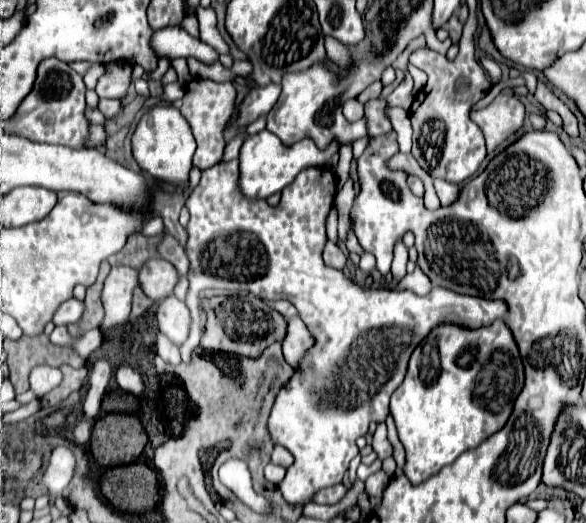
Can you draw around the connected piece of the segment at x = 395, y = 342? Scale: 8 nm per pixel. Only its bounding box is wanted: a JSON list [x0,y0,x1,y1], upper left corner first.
[185,160,509,506]

